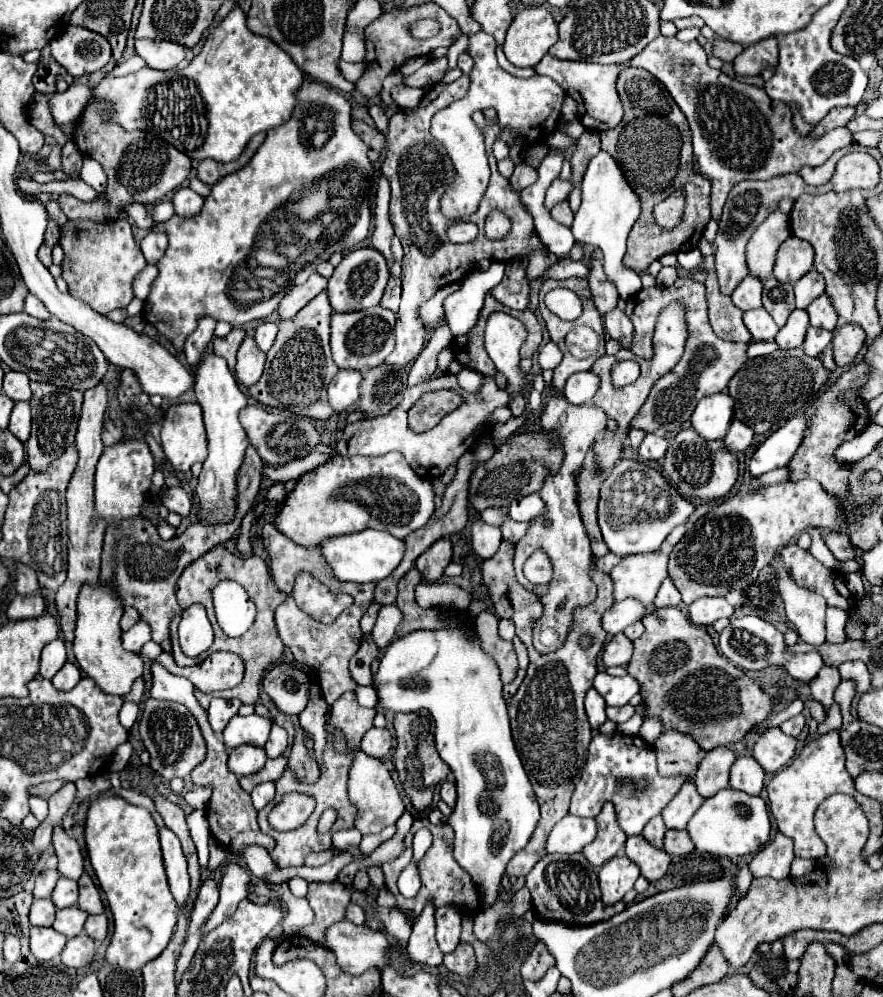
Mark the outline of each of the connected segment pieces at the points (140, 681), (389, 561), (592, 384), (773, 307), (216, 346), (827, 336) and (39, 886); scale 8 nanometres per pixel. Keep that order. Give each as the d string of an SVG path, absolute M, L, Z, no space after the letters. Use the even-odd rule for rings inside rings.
M138 677L138 679L134 681L134 685L132 685L132 691L130 691L128 695L124 695L124 701L142 703L142 699L144 699L144 689L146 689L146 685L144 685L144 677Z
M364 529L360 533L340 535L340 537L328 537L328 541L322 541L318 545L318 551L324 559L328 559L328 565L332 567L334 575L340 581L354 581L354 583L370 583L386 579L402 561L404 557L404 541L392 537L390 533L380 533L376 529Z
M592 371L576 373L566 383L566 399L574 405L588 403L596 395L598 387L600 387L600 377L596 377L596 373Z
M774 277L766 279L764 291L762 291L762 303L764 303L764 309L776 321L776 325L782 327L786 323L788 315L796 309L792 283L780 283Z
M232 329L226 337L214 337L214 341L212 341L212 351L216 353L216 355L220 355L220 357L224 357L226 361L228 361L228 367L230 369L234 369L234 365L236 365L236 351L238 351L238 347L240 347L240 343L242 343L242 339L246 337L246 333L244 333L244 329Z
M808 327L806 339L804 339L804 353L816 357L818 353L824 351L824 347L832 341L832 331L826 329L816 329L816 327Z
M46 869L42 871L38 877L36 877L36 885L34 885L34 897L36 899L44 899L44 897L50 897L50 893L54 891L54 885L58 881L60 873L58 869Z

